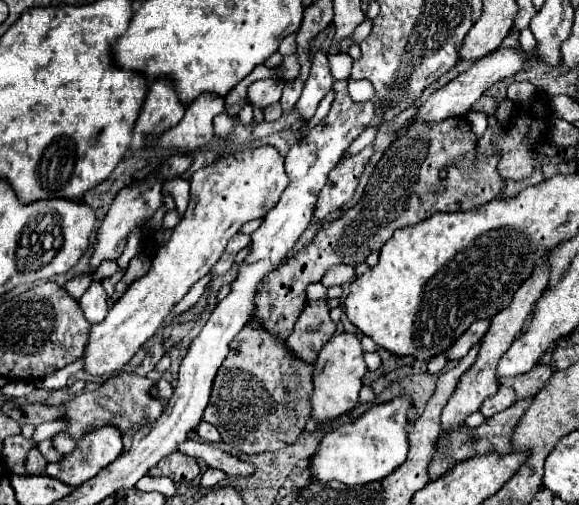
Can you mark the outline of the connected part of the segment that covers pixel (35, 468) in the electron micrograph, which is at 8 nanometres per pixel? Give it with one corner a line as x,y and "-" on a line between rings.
31,449
27,459
25,459
25,469
27,469
27,475
41,475
45,471
45,465
47,461
43,459
43,455
37,451
37,449

